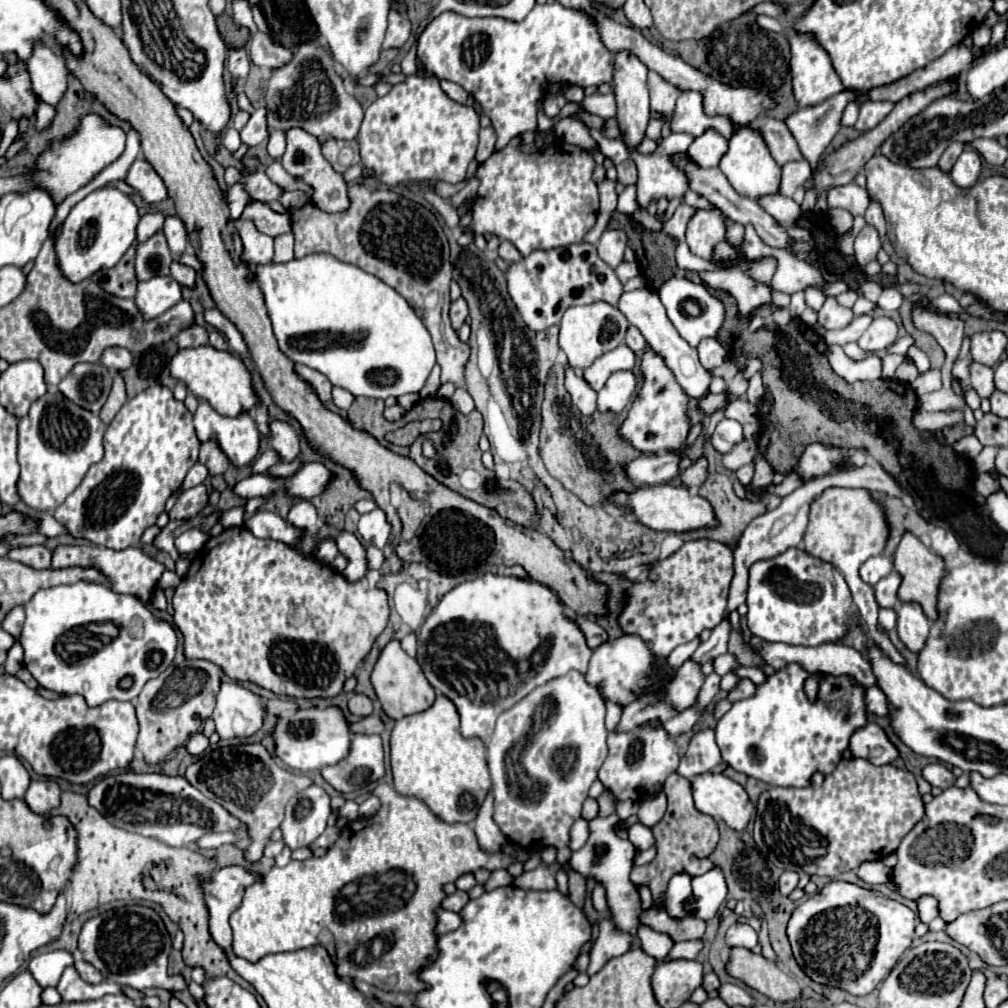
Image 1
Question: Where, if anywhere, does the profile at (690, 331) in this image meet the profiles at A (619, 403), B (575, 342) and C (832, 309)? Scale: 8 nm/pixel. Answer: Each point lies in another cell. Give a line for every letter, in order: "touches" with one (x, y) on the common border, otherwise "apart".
A: apart
B: apart
C: apart

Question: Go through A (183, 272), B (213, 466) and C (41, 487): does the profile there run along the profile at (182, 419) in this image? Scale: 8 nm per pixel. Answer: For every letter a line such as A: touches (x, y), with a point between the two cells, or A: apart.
A: apart
B: touches (198, 452)
C: touches (87, 470)

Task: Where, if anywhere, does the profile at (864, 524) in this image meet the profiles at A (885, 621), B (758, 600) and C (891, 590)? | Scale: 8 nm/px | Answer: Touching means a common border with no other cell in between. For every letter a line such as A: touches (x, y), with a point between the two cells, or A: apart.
A: touches (877, 617)
B: touches (835, 567)
C: touches (875, 597)

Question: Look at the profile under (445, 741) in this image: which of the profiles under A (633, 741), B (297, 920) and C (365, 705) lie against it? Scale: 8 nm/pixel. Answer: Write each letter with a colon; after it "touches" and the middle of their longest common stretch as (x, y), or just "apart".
A: apart
B: touches (429, 807)
C: apart

